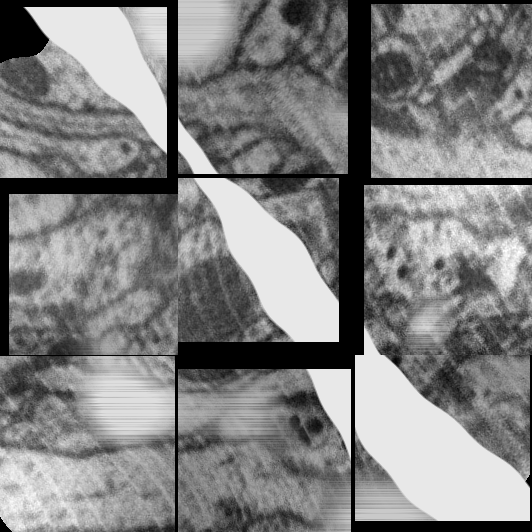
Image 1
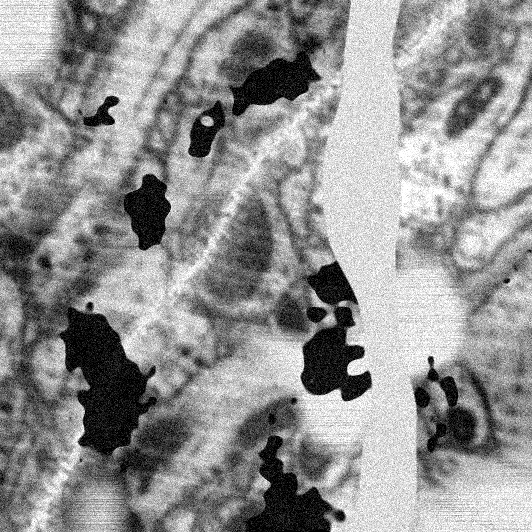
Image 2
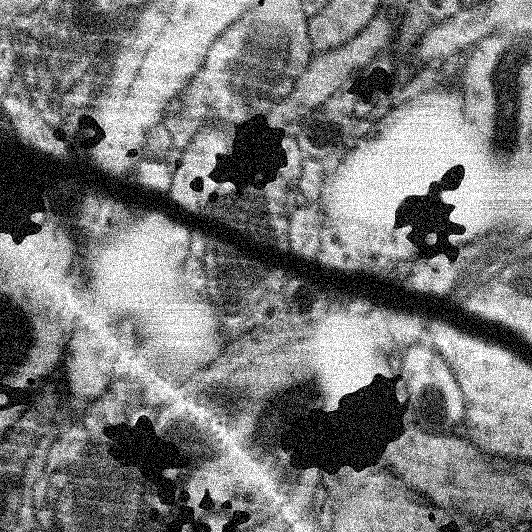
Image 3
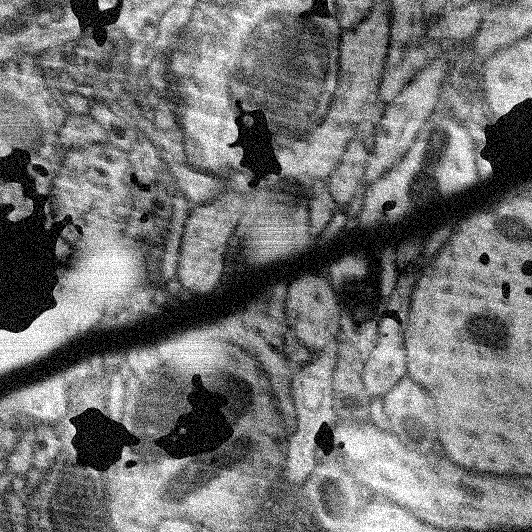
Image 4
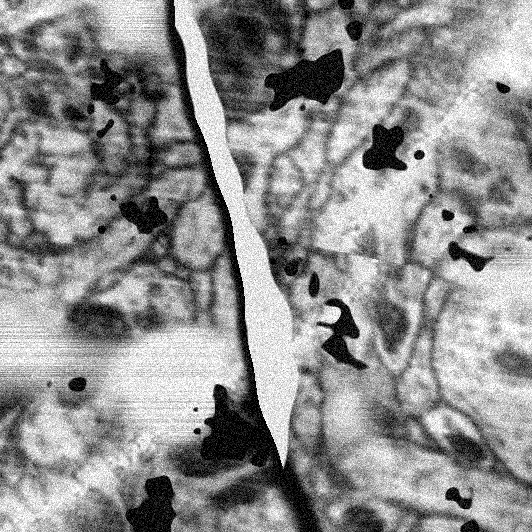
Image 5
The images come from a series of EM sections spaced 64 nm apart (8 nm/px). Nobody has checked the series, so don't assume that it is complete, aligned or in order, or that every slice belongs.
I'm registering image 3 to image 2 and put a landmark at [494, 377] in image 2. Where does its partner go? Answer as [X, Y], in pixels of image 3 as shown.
[468, 350]

